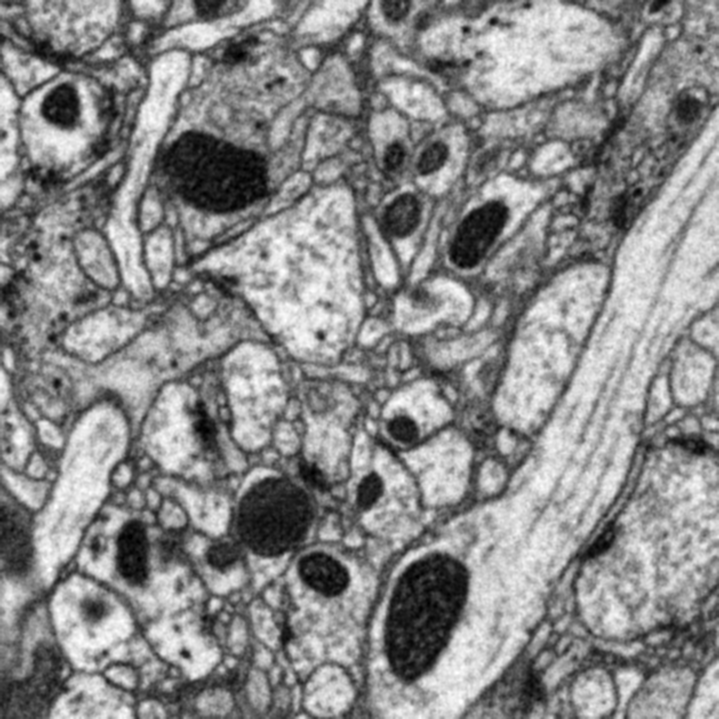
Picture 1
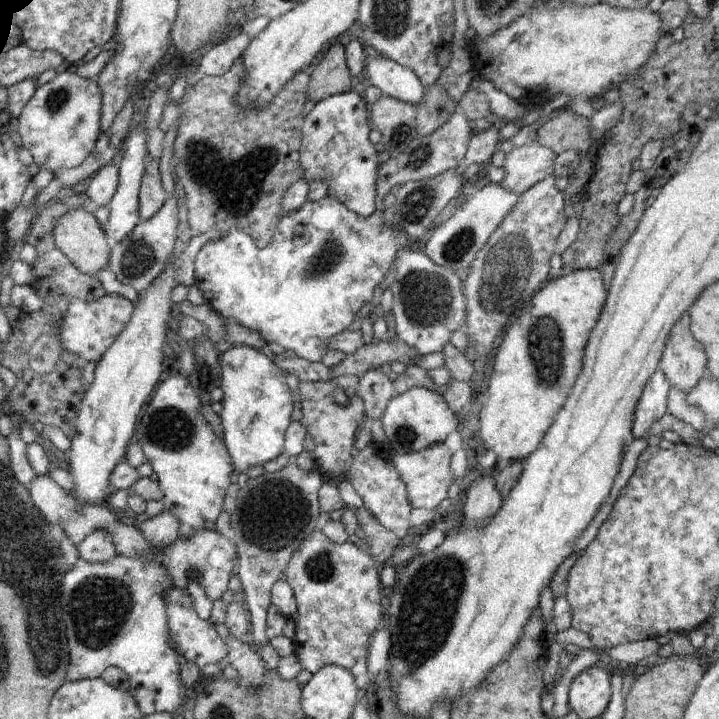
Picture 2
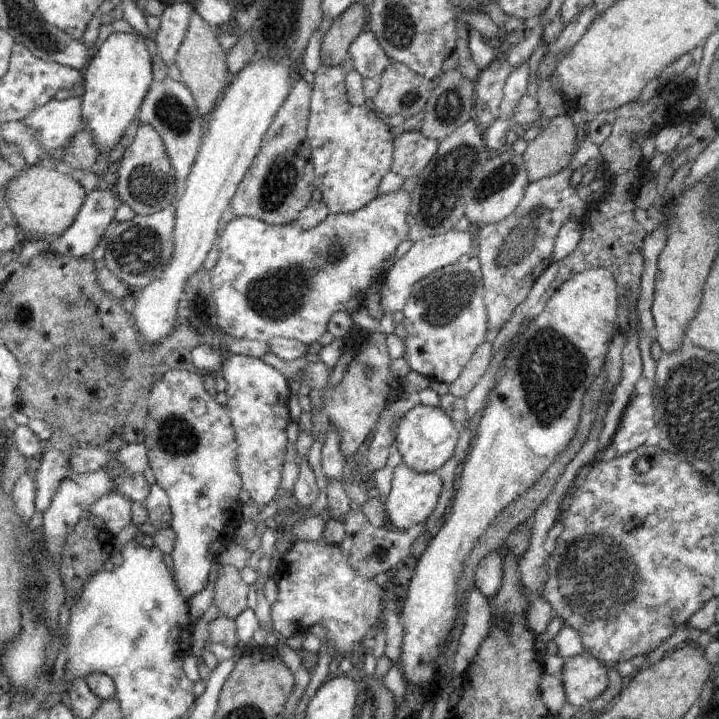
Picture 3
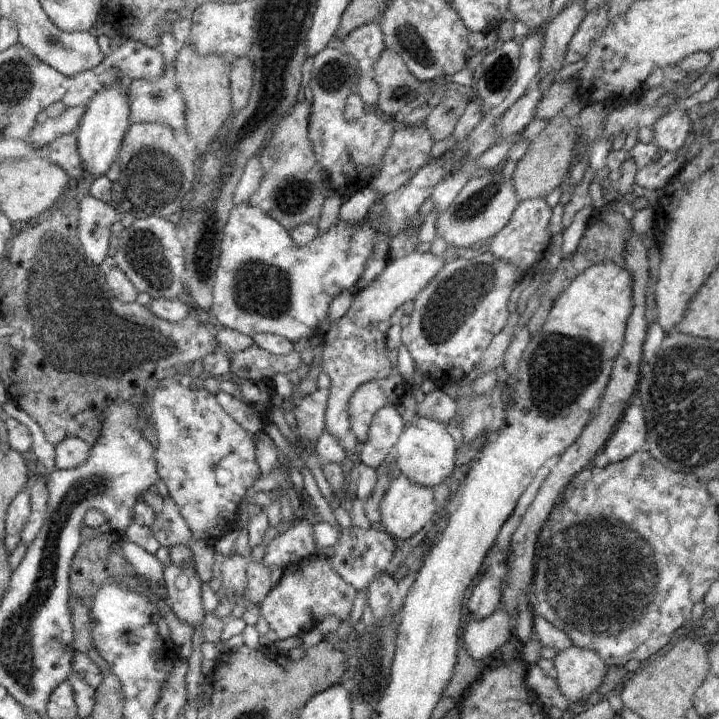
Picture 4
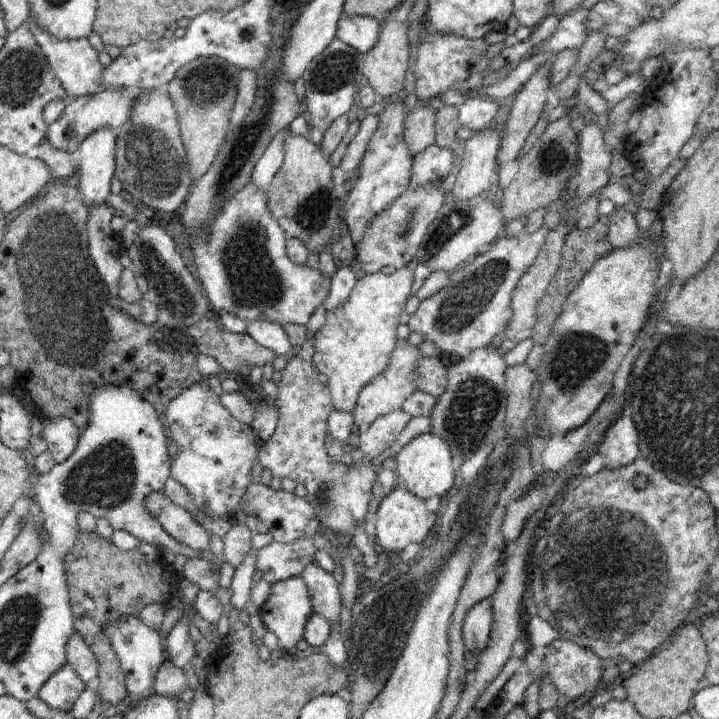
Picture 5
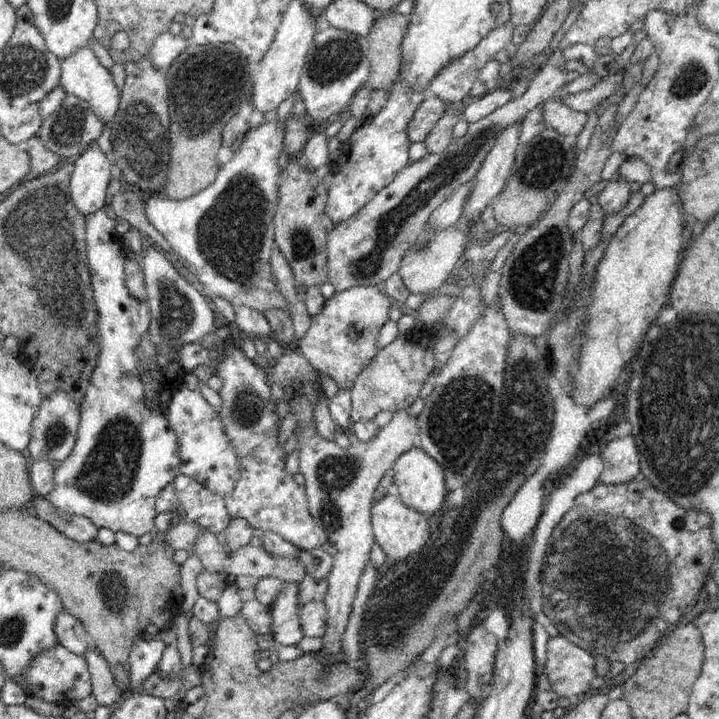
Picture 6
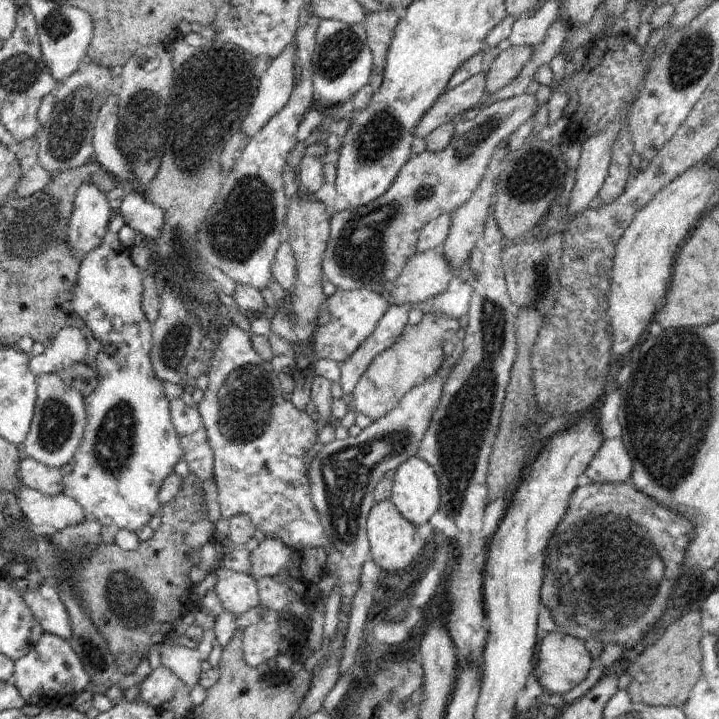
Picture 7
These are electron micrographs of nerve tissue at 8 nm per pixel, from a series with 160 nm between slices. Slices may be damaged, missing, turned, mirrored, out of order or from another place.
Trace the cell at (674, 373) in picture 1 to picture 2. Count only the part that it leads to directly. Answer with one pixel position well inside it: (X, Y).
(684, 363)

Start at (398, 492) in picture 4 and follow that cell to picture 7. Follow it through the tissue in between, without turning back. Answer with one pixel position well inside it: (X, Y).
(395, 543)

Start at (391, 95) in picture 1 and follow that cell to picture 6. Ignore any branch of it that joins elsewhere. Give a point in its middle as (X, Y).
(346, 14)

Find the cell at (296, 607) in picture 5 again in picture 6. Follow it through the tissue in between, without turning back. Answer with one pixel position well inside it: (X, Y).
(287, 632)

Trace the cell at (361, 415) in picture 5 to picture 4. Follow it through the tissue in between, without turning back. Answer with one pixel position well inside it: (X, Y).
(386, 393)

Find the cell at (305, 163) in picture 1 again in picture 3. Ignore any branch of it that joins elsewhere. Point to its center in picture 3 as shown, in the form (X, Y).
(352, 148)

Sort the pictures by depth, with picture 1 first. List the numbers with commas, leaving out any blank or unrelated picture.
1, 2, 3, 4, 5, 6, 7

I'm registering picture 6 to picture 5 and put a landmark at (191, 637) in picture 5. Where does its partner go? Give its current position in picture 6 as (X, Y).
(188, 636)

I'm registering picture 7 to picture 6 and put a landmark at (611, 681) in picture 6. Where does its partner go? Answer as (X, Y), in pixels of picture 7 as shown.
(612, 673)

